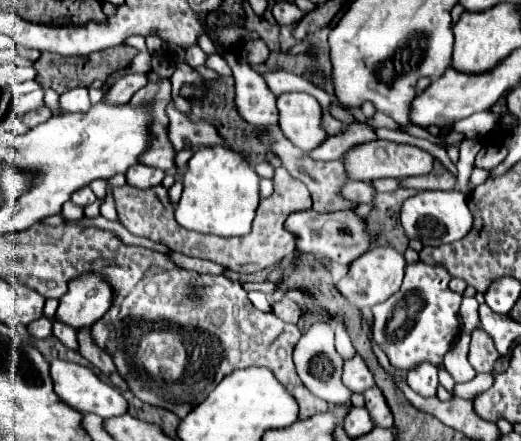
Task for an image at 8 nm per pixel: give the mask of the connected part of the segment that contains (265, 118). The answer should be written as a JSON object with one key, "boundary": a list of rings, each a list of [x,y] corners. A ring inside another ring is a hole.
{"boundary":[[[206,34],[198,38],[198,46],[206,54],[218,54],[230,66],[236,80],[236,106],[240,116],[252,126],[278,126],[274,94],[268,90],[264,78],[236,52],[220,52]]]}

